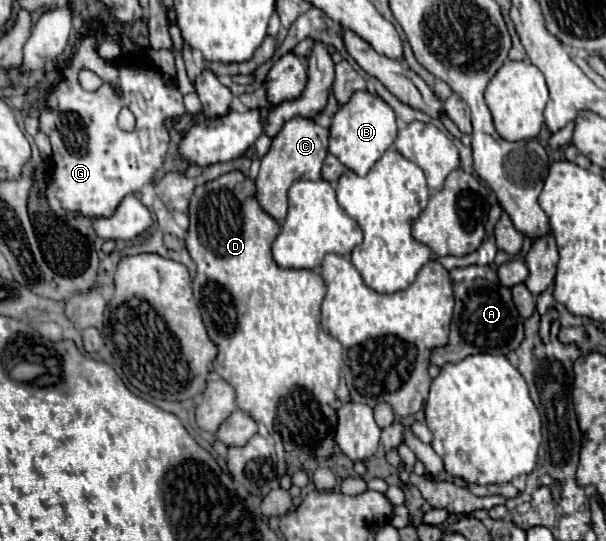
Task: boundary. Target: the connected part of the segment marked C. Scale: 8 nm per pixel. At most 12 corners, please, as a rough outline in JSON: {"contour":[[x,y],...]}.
{"contour":[[296,117],[272,137],[256,177],[260,207],[280,225],[288,189],[320,179],[330,131]]}

